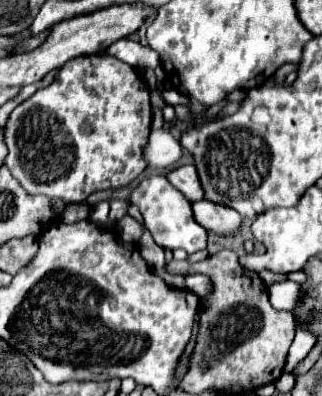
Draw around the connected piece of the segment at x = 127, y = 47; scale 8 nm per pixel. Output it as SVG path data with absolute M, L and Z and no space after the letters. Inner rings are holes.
M122 38L115 44L111 44L107 52L111 56L117 56L118 60L142 71L154 70L161 63L160 56L156 51L128 38Z

